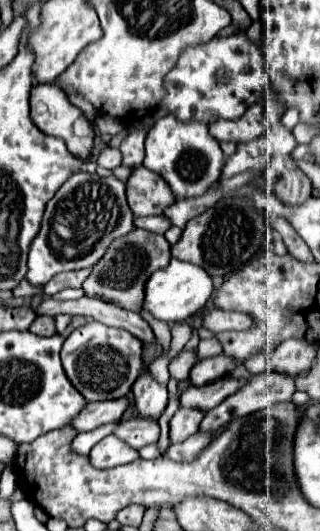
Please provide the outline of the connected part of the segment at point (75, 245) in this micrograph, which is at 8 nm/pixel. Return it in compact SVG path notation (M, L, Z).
M78 172L72 174L62 188L54 194L54 198L48 202L42 226L38 236L34 238L30 246L30 256L28 256L28 274L26 280L32 286L44 286L50 278L54 278L58 272L64 270L80 270L80 268L90 268L94 266L106 252L112 240L128 234L134 228L132 224L132 210L126 204L124 196L124 182L116 180L114 176L100 178L98 174L88 174L88 172Z

